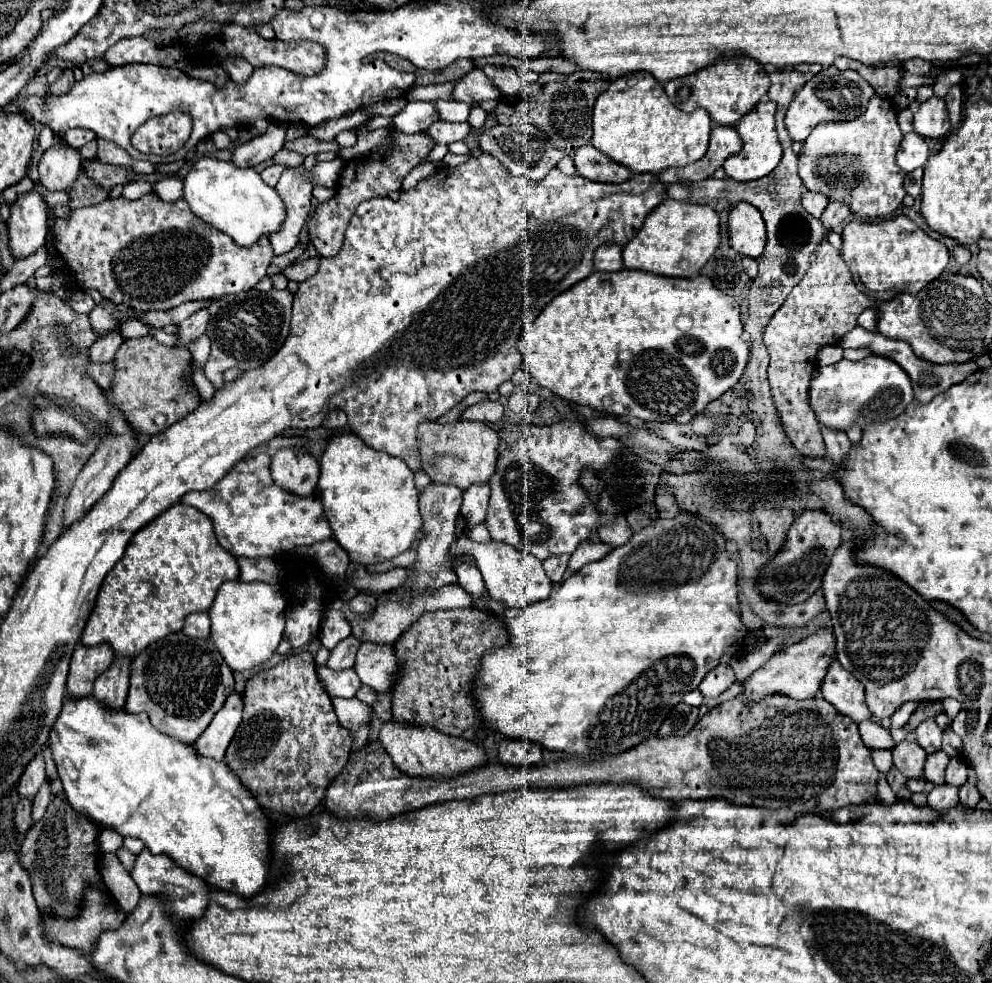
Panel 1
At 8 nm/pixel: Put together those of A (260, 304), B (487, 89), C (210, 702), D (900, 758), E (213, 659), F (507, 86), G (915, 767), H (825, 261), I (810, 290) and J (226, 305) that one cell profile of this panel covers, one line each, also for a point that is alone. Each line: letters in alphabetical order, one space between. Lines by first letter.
A J
B
C E
D G
F
H I

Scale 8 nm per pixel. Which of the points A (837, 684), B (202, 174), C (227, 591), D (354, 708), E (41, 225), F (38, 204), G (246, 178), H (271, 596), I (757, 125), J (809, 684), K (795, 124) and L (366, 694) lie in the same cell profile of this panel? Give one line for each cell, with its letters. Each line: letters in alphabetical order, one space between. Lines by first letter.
A
B G
C H
D
E F
I
J
K
L

